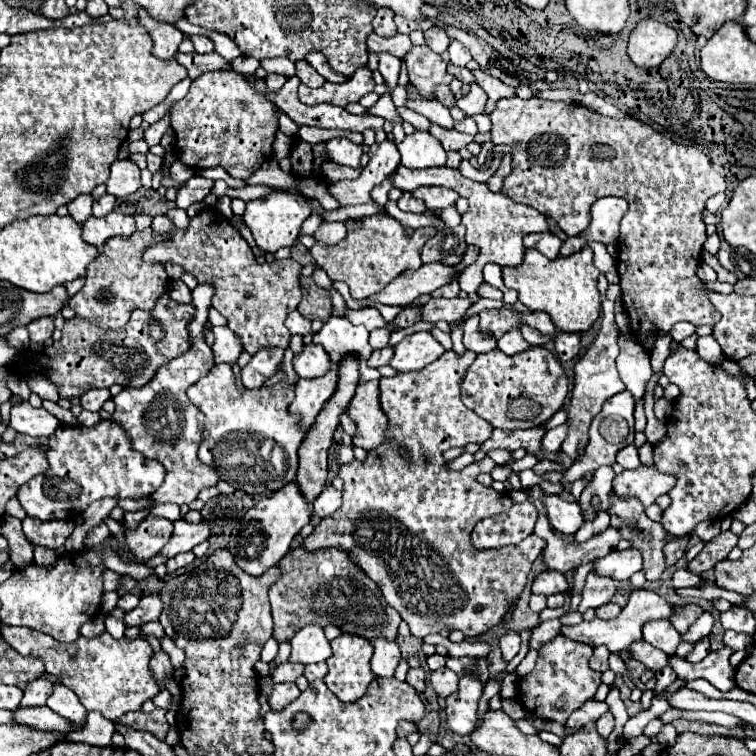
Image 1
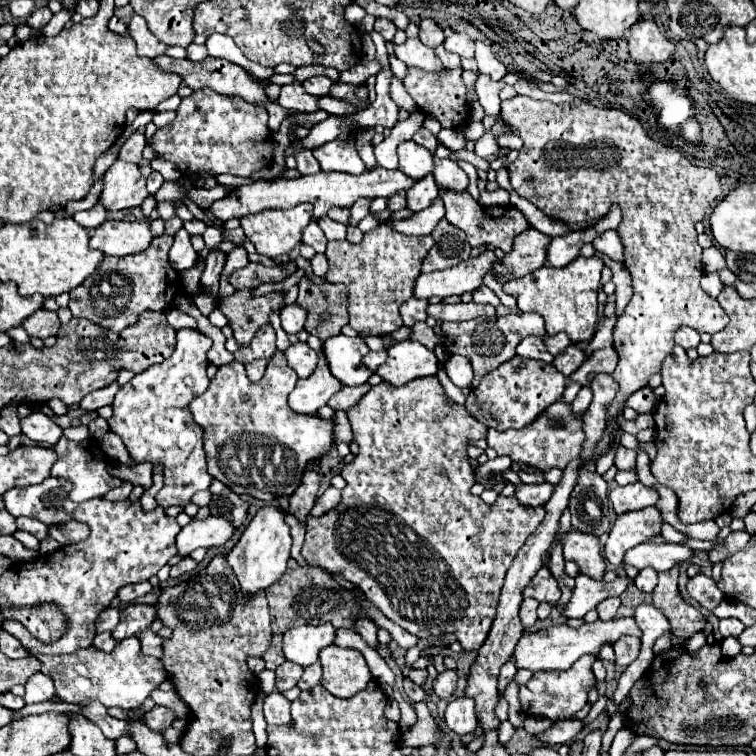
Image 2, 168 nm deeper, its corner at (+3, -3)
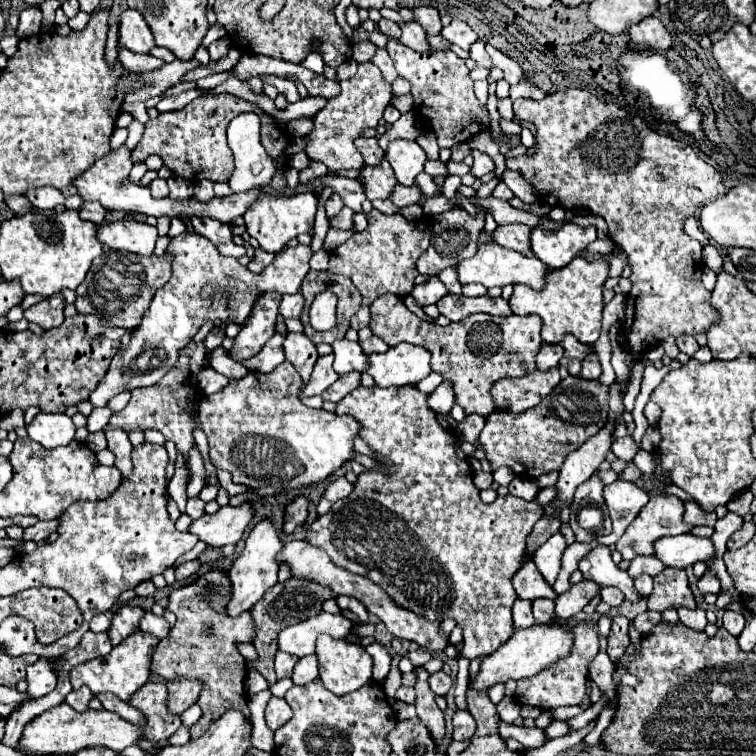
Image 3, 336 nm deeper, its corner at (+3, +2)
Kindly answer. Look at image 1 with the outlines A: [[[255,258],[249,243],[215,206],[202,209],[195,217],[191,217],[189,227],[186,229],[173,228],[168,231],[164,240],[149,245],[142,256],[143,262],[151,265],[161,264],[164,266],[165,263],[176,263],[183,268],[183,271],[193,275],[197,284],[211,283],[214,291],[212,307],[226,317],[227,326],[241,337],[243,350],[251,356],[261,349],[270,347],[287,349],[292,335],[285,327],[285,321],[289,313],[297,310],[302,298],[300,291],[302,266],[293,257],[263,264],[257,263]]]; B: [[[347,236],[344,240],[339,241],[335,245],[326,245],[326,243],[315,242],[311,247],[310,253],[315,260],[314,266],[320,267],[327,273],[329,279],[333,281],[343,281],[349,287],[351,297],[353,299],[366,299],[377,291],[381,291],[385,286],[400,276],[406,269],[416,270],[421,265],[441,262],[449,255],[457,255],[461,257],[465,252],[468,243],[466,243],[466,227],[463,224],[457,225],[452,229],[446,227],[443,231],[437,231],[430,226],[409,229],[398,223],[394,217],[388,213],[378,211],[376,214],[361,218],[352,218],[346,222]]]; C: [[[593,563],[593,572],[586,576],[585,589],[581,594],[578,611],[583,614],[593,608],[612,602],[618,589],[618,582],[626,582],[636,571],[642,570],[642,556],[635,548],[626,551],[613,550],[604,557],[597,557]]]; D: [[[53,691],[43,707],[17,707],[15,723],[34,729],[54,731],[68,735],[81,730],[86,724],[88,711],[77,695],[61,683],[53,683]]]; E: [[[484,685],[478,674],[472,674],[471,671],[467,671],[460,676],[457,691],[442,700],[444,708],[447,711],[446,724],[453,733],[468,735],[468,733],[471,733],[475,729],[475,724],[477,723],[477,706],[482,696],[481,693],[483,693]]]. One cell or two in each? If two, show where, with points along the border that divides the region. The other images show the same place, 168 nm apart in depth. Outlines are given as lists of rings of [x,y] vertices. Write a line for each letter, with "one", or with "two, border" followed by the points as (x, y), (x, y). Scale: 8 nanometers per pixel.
A: one
B: two, border (437, 231), (420, 250), (419, 257), (423, 264)
C: two, border (592, 573), (595, 572), (601, 576), (613, 578), (617, 582)
D: two, border (45, 706), (63, 716), (74, 729)
E: one

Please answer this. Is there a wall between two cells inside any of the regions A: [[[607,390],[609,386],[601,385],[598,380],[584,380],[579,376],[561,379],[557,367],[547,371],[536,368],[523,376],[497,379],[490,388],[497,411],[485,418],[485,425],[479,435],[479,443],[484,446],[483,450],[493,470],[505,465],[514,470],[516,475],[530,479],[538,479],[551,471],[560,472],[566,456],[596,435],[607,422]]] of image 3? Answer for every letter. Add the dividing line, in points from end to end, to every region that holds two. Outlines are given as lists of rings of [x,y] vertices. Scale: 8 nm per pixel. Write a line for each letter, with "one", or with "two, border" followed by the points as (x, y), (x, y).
A: two, border (561, 379), (536, 406), (516, 413), (504, 412), (502, 410), (497, 411)

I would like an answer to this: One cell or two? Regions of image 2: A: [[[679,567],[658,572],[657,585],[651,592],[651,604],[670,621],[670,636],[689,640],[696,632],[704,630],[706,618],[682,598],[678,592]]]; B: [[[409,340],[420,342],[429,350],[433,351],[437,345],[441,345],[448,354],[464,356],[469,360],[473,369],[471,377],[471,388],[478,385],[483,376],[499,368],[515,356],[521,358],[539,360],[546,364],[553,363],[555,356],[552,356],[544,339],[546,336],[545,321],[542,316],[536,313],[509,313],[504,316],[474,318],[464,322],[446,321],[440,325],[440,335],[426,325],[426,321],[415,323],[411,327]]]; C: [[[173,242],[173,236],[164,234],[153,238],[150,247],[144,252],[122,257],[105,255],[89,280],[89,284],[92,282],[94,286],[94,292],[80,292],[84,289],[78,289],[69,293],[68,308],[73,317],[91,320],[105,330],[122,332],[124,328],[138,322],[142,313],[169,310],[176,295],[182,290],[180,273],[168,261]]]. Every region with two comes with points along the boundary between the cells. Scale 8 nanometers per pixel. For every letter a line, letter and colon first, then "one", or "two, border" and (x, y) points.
A: one
B: two, border (544, 337), (537, 335), (524, 337), (515, 347), (517, 354)
C: one

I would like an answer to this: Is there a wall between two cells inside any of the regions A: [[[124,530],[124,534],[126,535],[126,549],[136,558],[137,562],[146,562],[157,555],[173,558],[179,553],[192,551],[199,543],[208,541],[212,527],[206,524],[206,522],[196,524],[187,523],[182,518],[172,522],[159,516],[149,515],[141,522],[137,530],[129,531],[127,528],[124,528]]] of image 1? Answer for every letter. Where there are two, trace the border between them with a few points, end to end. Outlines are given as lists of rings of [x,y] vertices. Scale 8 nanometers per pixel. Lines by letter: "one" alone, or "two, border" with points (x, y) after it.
A: two, border (172, 522), (171, 534), (158, 554)

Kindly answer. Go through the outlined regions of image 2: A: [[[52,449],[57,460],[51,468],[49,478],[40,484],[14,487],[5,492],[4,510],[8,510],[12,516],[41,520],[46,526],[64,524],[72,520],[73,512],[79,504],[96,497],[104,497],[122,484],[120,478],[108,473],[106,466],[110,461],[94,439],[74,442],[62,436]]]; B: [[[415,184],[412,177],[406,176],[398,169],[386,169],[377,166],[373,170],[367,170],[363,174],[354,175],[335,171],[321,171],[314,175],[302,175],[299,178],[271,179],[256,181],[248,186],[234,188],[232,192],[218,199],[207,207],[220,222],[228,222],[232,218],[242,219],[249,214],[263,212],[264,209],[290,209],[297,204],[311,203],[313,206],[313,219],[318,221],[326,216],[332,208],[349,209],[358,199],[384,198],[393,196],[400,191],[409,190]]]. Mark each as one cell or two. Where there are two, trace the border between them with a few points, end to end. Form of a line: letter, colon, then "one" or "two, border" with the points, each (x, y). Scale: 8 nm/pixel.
A: one
B: one

